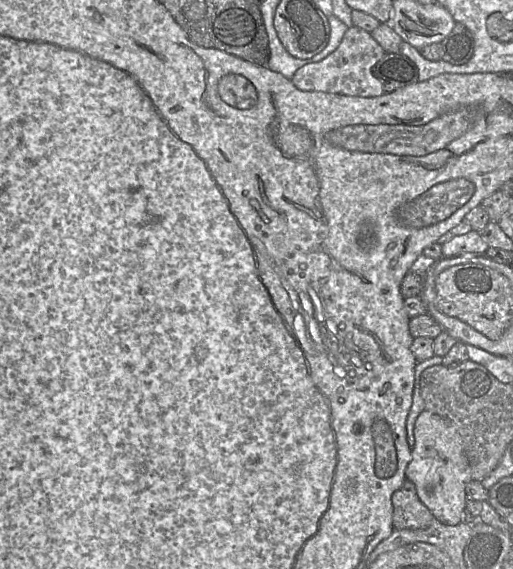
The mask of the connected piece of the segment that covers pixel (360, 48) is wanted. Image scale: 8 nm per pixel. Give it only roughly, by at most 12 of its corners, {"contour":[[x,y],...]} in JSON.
{"contour":[[352,26],[338,47],[294,73],[303,91],[374,97],[385,51]]}

